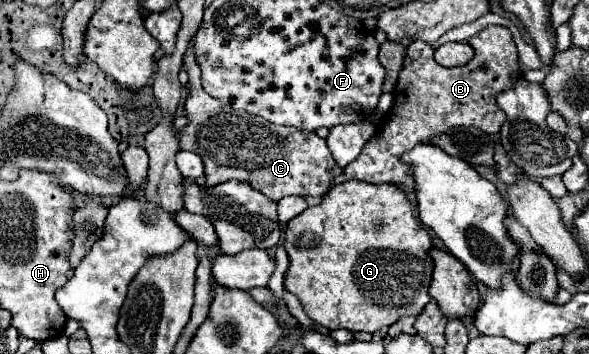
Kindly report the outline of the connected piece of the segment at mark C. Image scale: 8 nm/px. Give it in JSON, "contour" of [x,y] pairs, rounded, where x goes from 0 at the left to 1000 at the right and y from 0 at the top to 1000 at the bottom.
{"contour":[[[328,130],[314,153],[314,192],[321,203],[321,277],[314,282],[314,328],[321,350],[304,367],[307,424],[324,424],[345,446],[351,525],[385,508],[423,514],[433,537],[460,565],[477,565],[494,548],[548,559],[562,514],[579,497],[555,401],[535,373],[508,367],[497,356],[470,356],[419,316],[399,316],[379,299],[368,277],[341,249],[341,203],[328,158]]]}

